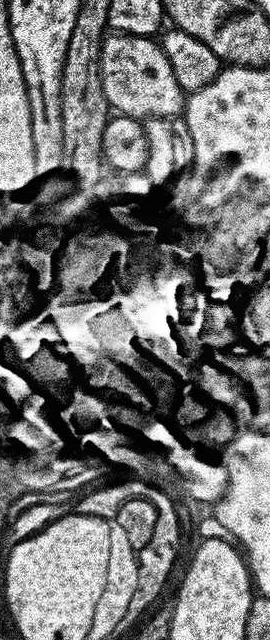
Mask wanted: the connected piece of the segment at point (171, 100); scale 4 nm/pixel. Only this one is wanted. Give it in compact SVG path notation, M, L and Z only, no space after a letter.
M109 32L100 48L100 70L102 91L106 91L108 104L117 114L141 119L178 117L183 114L186 94L178 79L174 79L170 59L166 59L163 44L159 40Z

